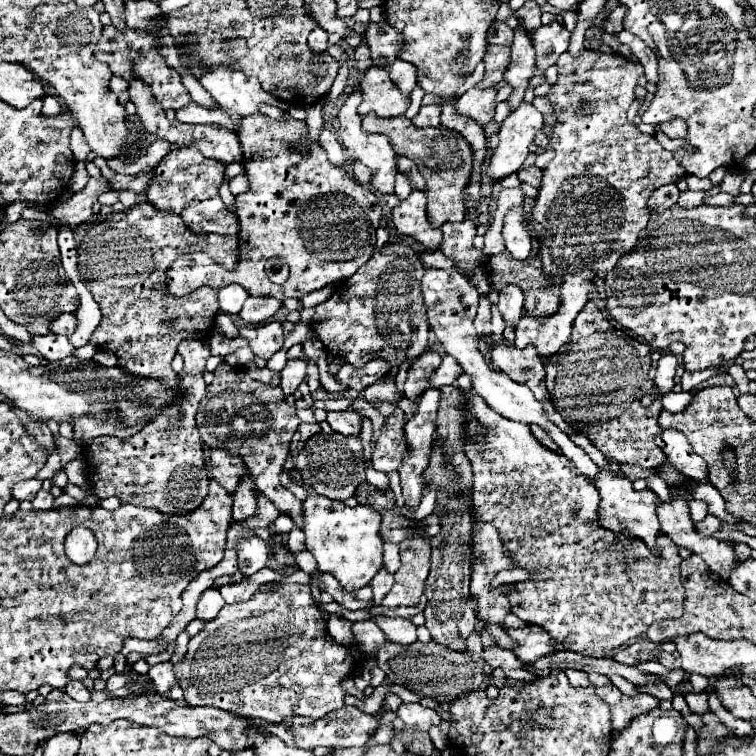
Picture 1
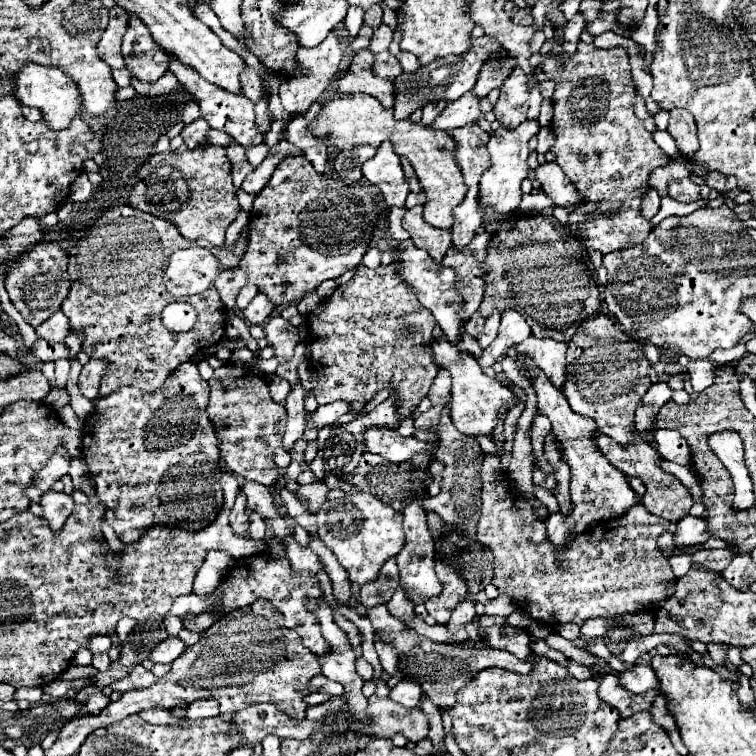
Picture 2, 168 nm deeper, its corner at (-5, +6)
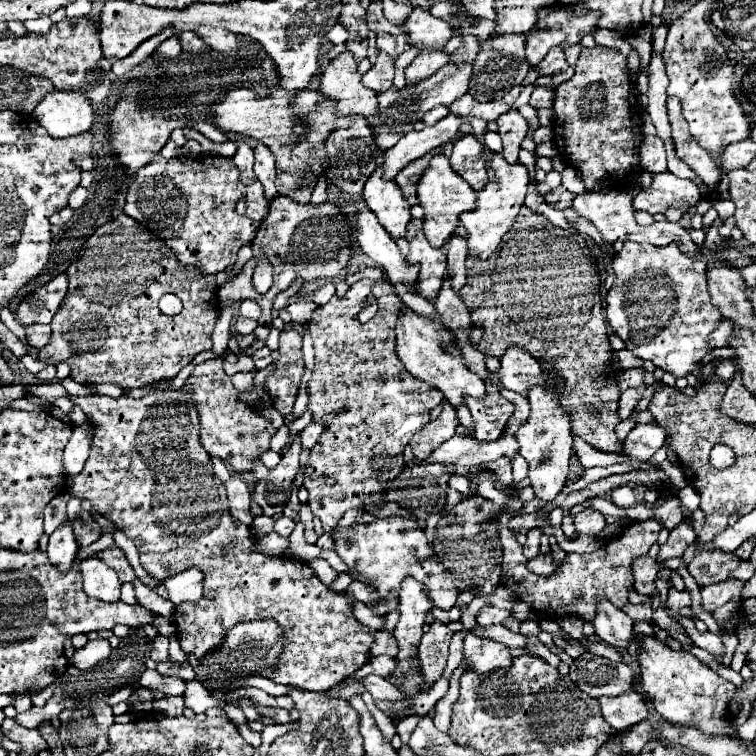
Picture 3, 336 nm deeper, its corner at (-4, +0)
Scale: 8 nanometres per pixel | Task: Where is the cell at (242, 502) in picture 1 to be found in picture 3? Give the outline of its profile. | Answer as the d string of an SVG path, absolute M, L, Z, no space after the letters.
M190 568L180 572L164 582L168 590L168 599L174 604L183 603L184 600L198 600L202 597L204 574L198 568Z

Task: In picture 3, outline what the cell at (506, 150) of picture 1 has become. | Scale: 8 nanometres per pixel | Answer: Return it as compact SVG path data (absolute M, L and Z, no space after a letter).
M494 154L492 166L494 166L494 172L498 176L498 182L488 182L486 188L482 192L478 192L478 202L476 202L478 208L474 212L460 214L460 224L468 232L468 236L466 236L468 254L478 258L478 260L490 258L494 254L494 250L498 248L502 236L514 224L514 218L518 216L518 212L524 204L524 196L526 196L526 190L528 190L528 180L530 180L524 164L508 164L502 154Z

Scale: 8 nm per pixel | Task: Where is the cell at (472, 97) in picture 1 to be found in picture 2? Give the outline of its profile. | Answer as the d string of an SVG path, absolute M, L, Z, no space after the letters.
M467 92L467 96L461 96L459 100L453 100L451 104L447 104L447 108L431 124L431 128L451 132L453 128L473 124L481 116L481 106L479 104L481 104L481 98L475 96L473 92Z

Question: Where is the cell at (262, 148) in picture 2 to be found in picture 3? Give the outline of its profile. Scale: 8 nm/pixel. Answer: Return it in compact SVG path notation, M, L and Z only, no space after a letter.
M158 154L158 158L138 170L134 184L128 188L126 194L124 214L146 226L160 240L166 240L166 246L174 250L174 256L178 264L182 264L182 268L192 266L198 268L200 274L218 274L236 262L238 250L254 240L259 228L259 223L236 212L236 202L246 194L246 186L242 186L238 174L240 172L232 158L202 154L198 158L178 156L166 160Z

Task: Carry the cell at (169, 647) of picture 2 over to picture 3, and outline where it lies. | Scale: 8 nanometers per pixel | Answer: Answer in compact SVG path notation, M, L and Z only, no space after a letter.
M158 634L152 642L152 652L150 652L150 658L154 662L168 662L168 638Z

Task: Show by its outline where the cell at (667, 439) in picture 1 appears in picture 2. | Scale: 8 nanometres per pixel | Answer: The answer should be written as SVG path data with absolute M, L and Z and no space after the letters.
M655 430L655 448L659 450L659 454L665 460L677 462L677 464L691 464L691 446L687 444L687 440L683 440L679 436L679 432L675 430Z

